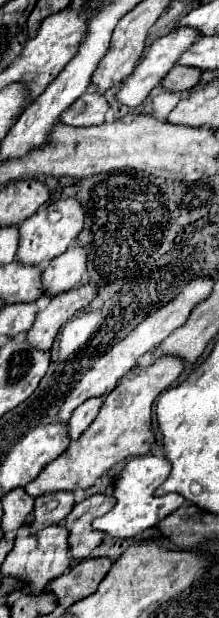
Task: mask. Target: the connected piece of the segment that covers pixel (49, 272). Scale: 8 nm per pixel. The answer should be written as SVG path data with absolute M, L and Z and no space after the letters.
M72 242L70 248L64 254L56 256L44 270L42 282L46 288L46 296L56 296L74 286L80 286L86 274L86 266L88 266L86 250Z

